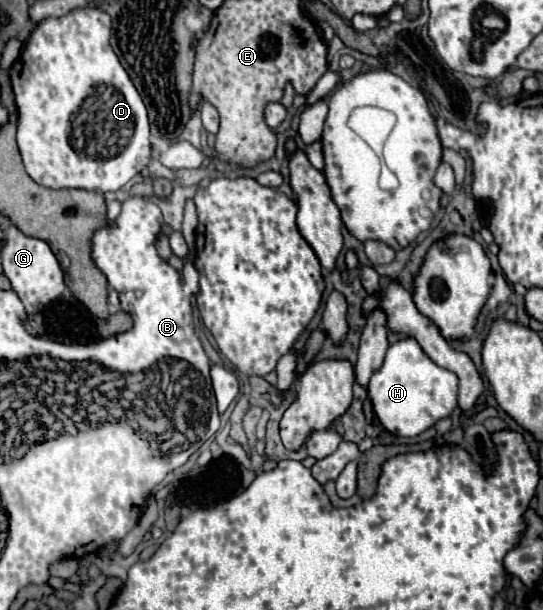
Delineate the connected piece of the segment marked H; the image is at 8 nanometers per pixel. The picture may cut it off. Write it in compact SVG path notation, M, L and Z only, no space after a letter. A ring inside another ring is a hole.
M403 338L389 346L383 366L371 376L367 392L385 430L395 436L413 438L435 426L441 418L451 416L457 406L457 376L439 368L415 338Z

